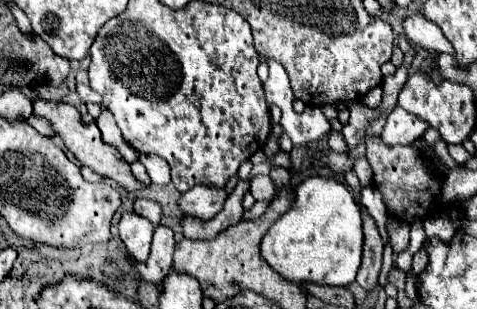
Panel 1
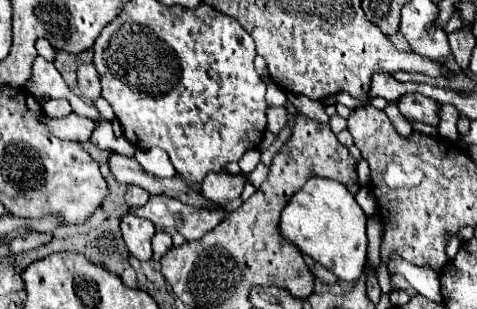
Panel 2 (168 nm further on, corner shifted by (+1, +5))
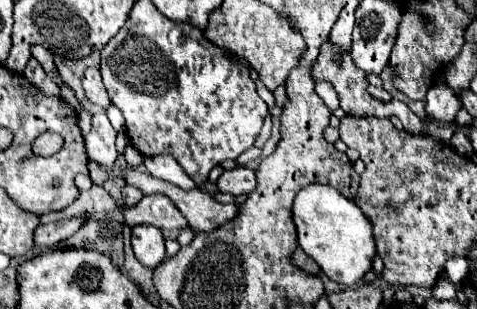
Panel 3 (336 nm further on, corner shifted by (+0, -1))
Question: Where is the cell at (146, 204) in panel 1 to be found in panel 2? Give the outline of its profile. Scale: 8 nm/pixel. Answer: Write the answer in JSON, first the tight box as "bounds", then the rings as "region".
{"bounds":[124,185,150,207],"region":[[[130,185],[126,189],[126,195],[124,197],[126,197],[128,207],[140,207],[140,205],[144,205],[150,199],[150,195],[142,187],[134,187],[134,185]]]}

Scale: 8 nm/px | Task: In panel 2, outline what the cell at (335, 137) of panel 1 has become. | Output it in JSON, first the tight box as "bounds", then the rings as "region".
{"bounds":[287,93,329,123],"region":[[[287,93],[287,101],[295,106],[300,112],[311,119],[316,119],[323,123],[328,123],[329,116],[324,111],[324,105],[320,100],[311,100],[304,95]]]}

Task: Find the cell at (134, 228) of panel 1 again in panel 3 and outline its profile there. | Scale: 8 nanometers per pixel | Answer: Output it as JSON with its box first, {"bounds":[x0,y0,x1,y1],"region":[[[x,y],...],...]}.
{"bounds":[131,225,165,269],"region":[[[135,225],[131,245],[137,261],[149,269],[155,269],[165,259],[163,233],[153,225]]]}

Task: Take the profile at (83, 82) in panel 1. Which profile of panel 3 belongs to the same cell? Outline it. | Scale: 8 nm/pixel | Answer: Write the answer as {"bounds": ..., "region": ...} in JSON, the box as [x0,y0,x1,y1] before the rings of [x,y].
{"bounds":[81,67,111,109],"region":[[[89,67],[89,69],[83,73],[81,83],[83,83],[85,95],[87,95],[87,99],[89,99],[91,103],[101,105],[103,109],[107,109],[107,107],[111,105],[111,101],[109,101],[109,97],[107,97],[107,91],[105,91],[105,87],[103,87],[103,83],[101,83],[101,73],[99,73],[97,67]]]}

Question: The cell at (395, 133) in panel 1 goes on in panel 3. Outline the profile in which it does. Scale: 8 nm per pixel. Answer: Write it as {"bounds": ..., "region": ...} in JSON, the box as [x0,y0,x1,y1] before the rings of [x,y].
{"bounds":[427,85,461,123],"region":[[[435,85],[427,91],[427,117],[441,123],[453,123],[459,109],[461,101],[453,95],[453,91],[447,85]]]}

